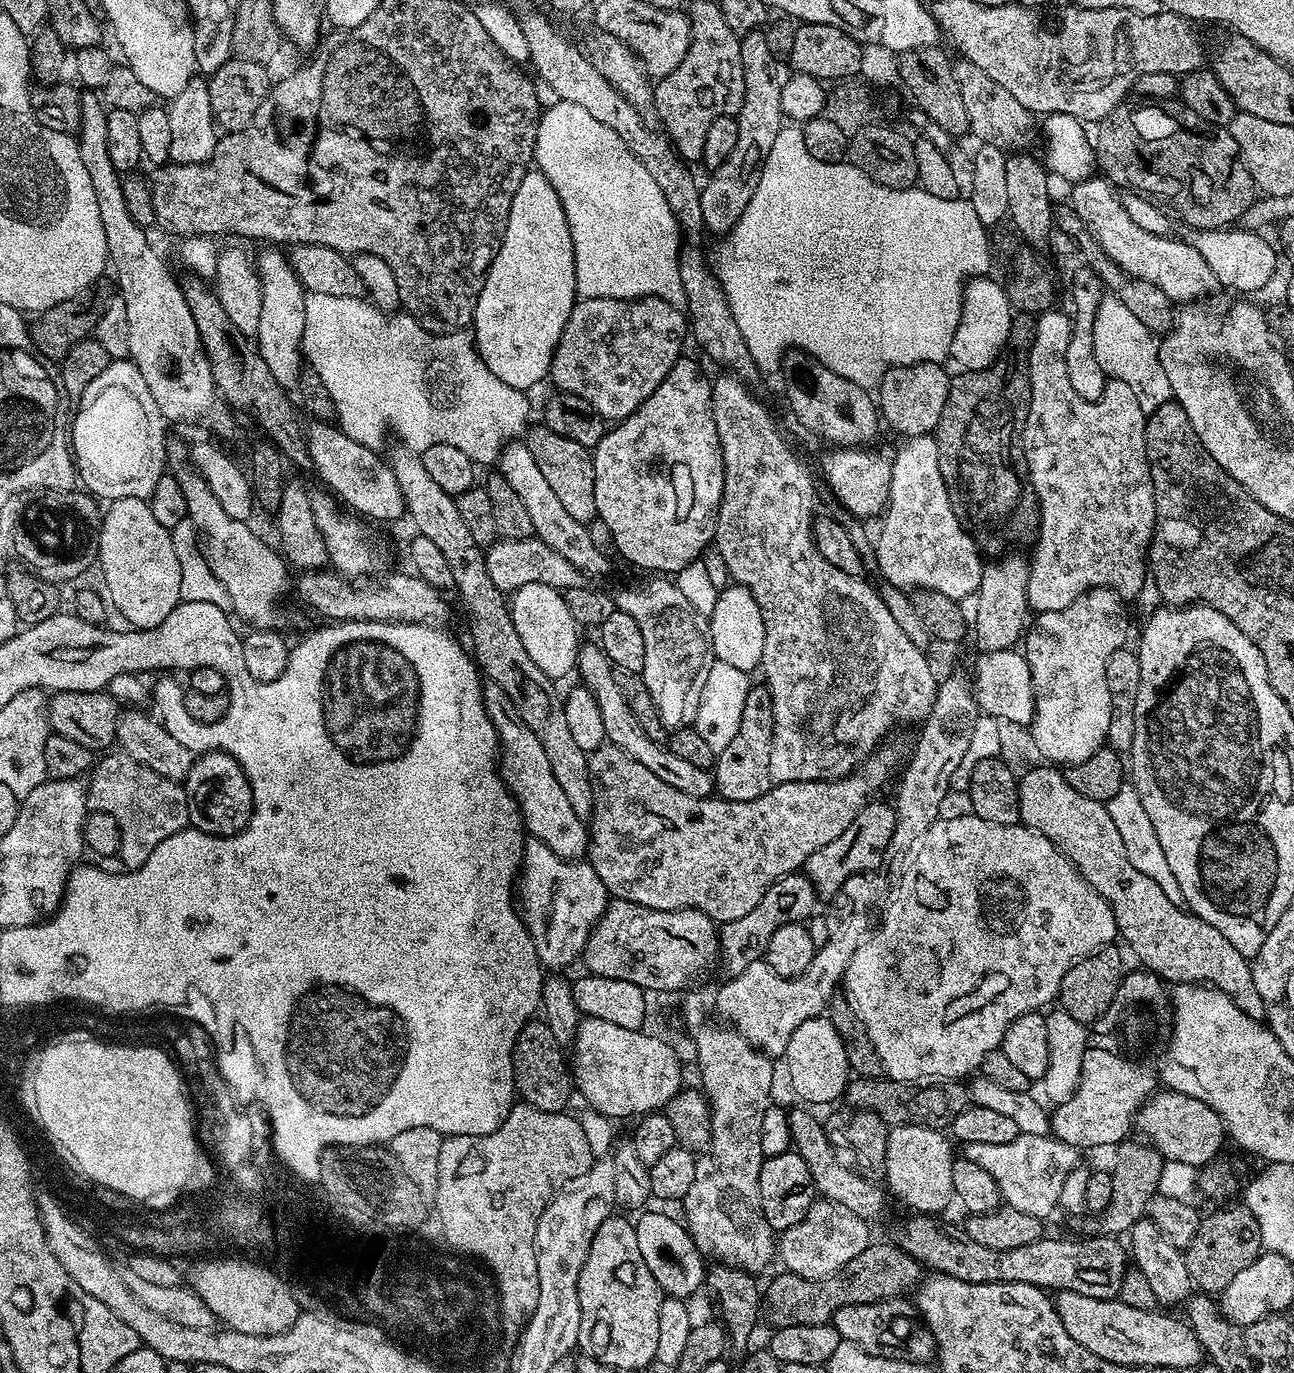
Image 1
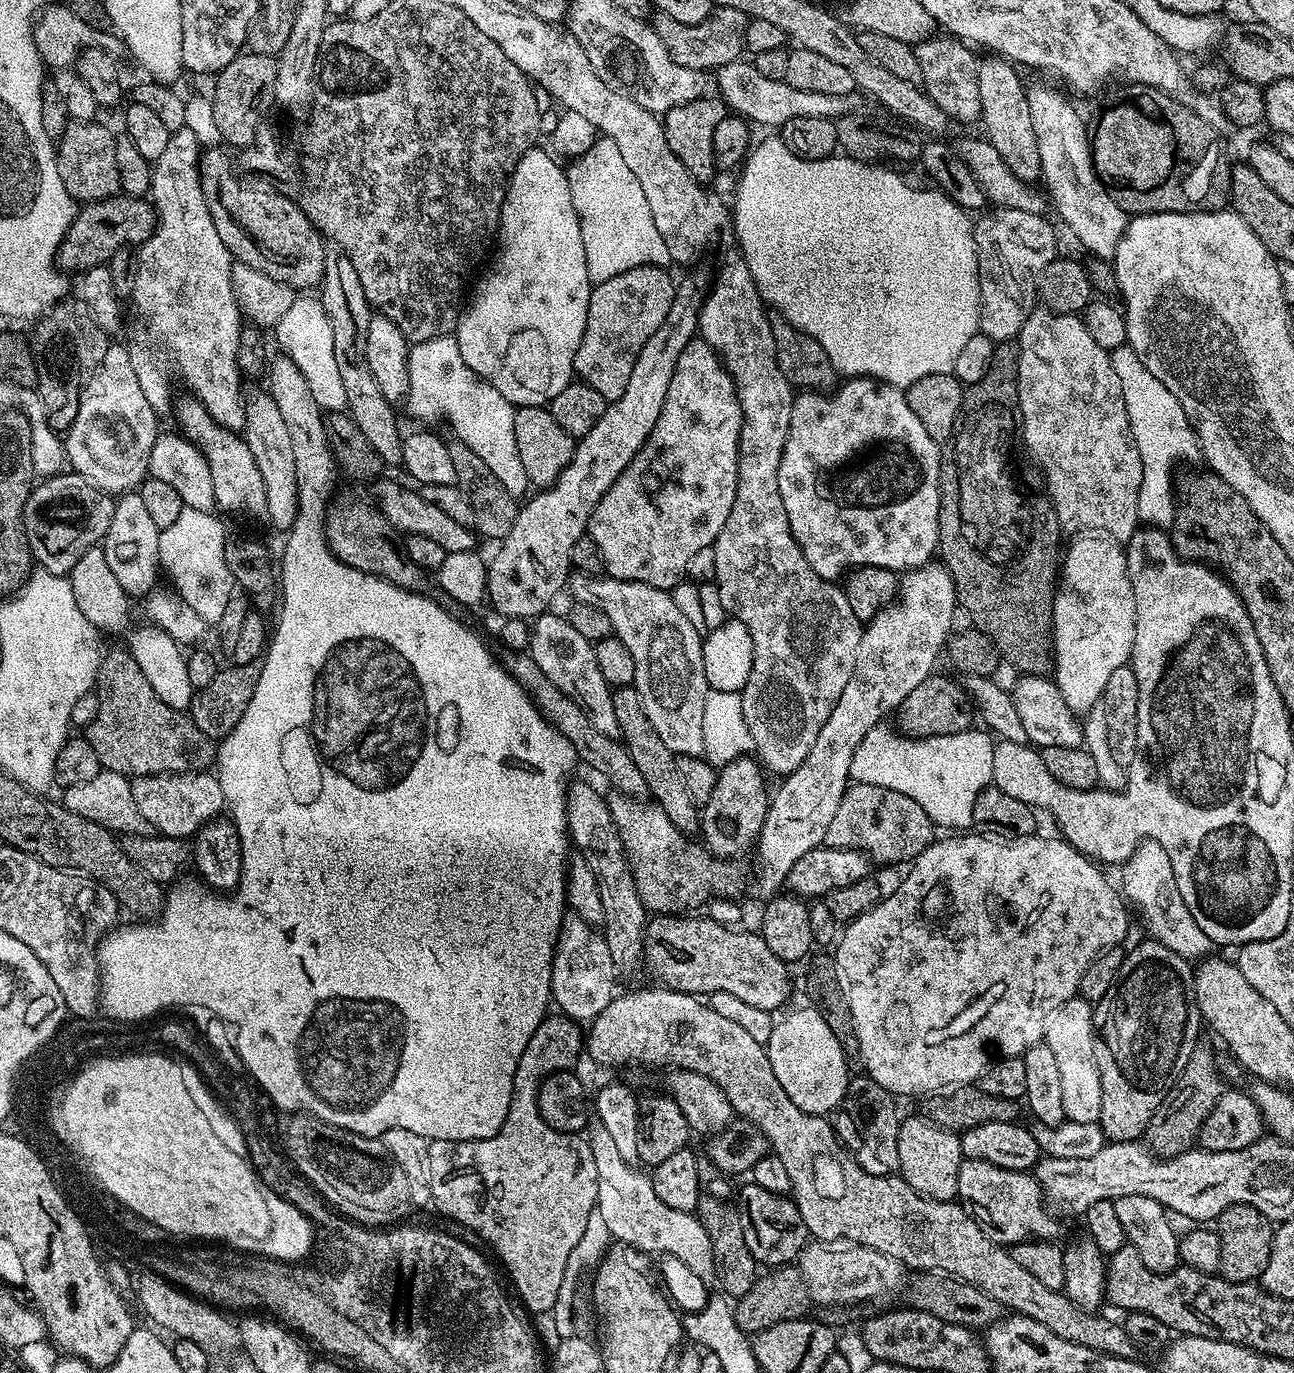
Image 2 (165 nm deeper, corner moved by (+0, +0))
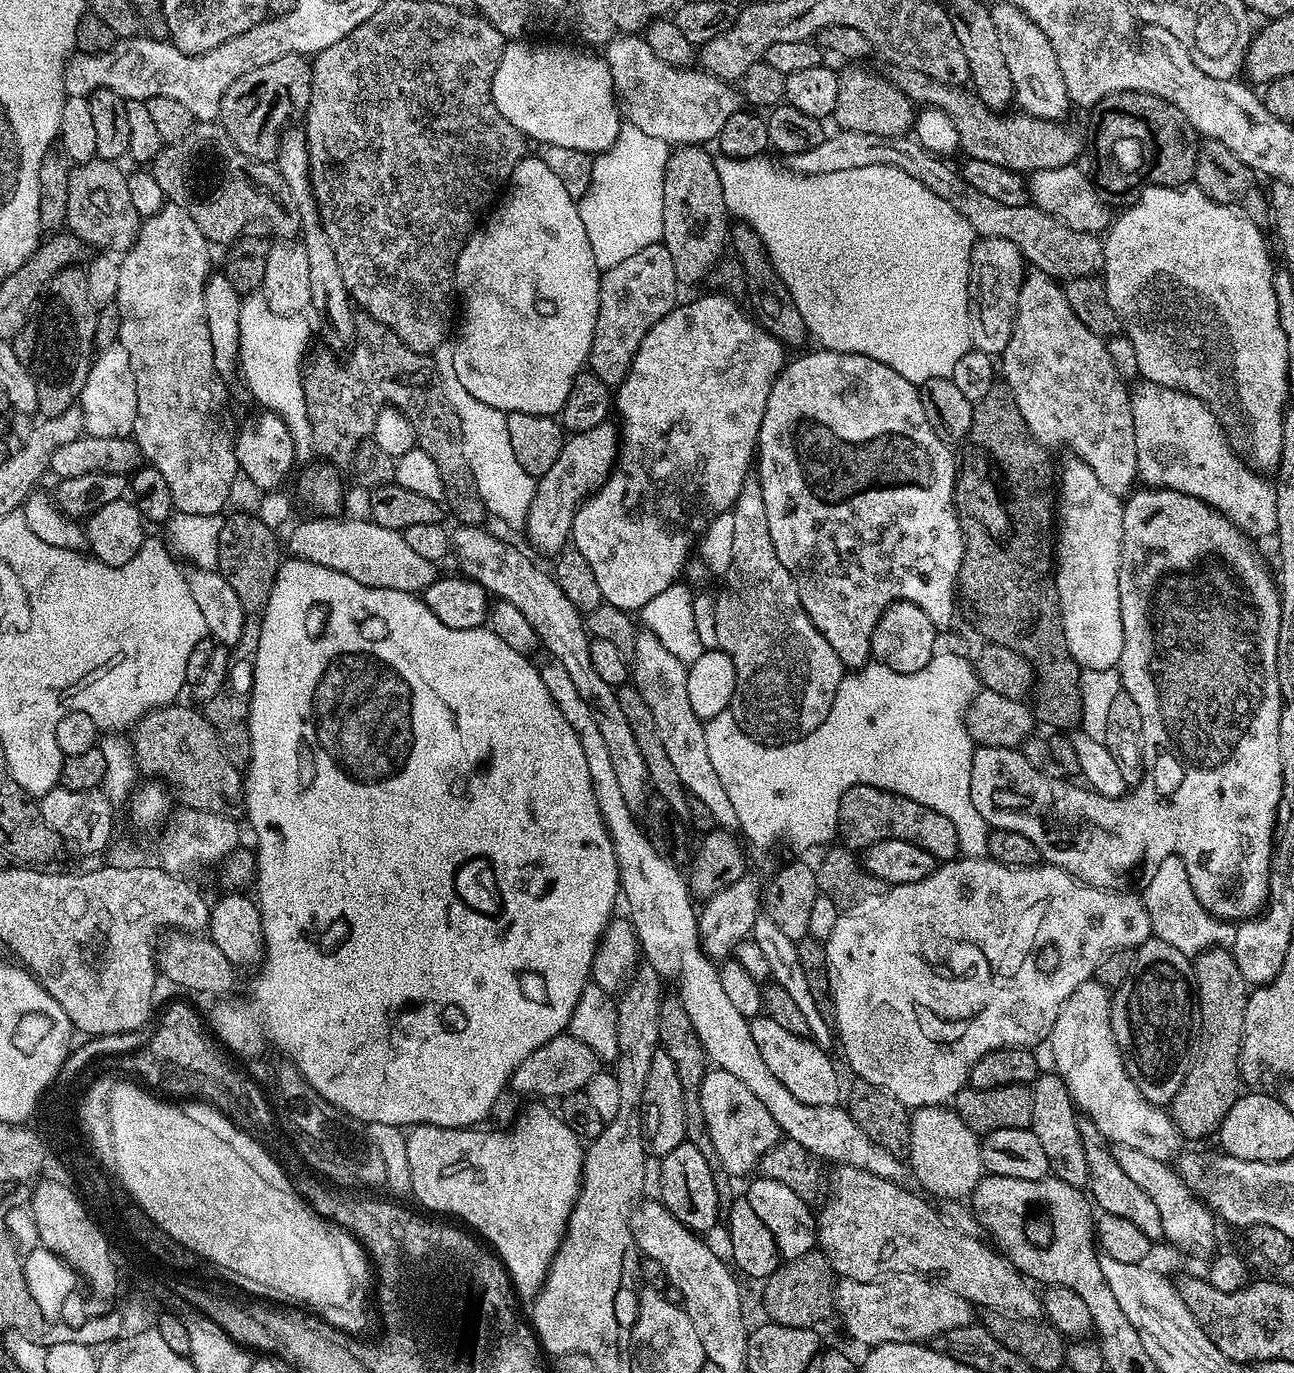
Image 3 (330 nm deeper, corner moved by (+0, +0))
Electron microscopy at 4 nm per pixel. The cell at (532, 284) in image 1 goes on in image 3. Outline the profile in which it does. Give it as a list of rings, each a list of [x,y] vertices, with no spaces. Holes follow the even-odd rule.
[[[525,155],[524,159],[518,162],[518,166],[514,166],[514,174],[507,185],[507,192],[508,197],[499,201],[500,209],[488,221],[483,221],[484,228],[482,224],[468,237],[456,263],[456,286],[462,301],[462,311],[458,316],[458,331],[454,336],[454,371],[458,374],[456,380],[462,382],[462,386],[470,390],[474,398],[478,398],[478,402],[486,402],[486,406],[494,406],[499,412],[525,412],[555,417],[566,402],[576,376],[588,363],[588,351],[592,345],[594,326],[598,318],[602,270],[594,262],[594,250],[590,246],[590,238],[586,238],[586,226],[582,226],[577,201],[572,200],[570,194],[566,194],[562,181],[553,174],[550,166],[546,166],[544,159],[539,155]]]

